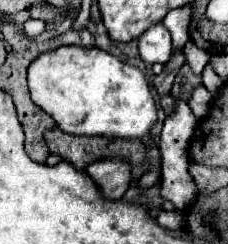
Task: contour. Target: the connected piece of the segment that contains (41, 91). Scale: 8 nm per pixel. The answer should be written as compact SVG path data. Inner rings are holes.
M61 46L45 52L31 64L27 82L31 100L67 134L137 140L157 124L157 106L143 72L101 48Z

